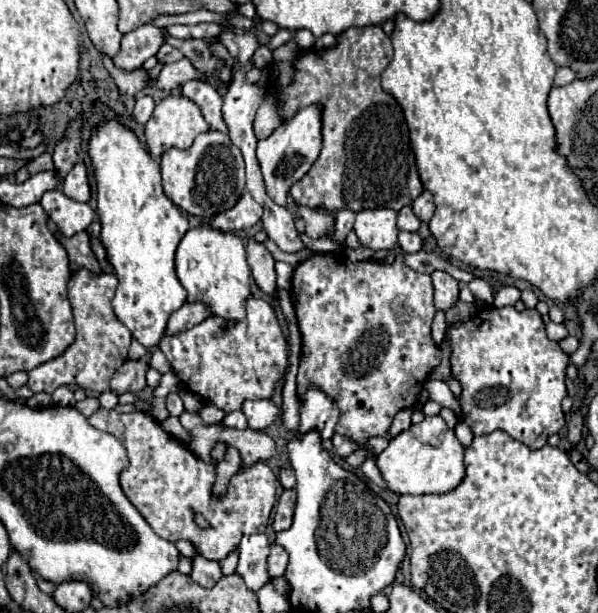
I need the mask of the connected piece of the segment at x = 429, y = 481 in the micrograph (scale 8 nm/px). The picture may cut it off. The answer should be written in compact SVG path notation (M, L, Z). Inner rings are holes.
M439 415L425 417L421 423L415 423L393 437L389 445L377 455L377 467L387 487L397 495L447 493L455 489L465 477L463 447Z

